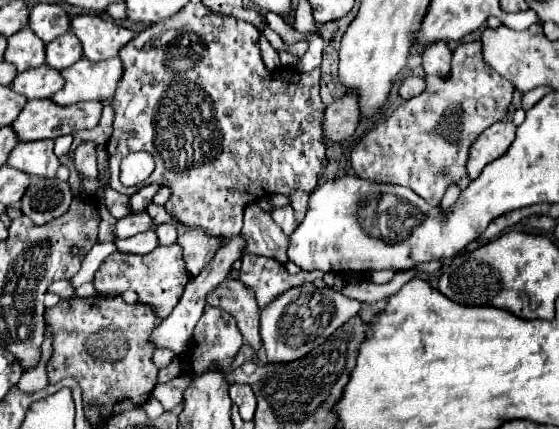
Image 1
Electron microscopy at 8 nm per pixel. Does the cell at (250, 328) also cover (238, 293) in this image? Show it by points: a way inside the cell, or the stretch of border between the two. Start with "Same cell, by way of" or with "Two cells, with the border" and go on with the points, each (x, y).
Same cell, by way of (249, 315)

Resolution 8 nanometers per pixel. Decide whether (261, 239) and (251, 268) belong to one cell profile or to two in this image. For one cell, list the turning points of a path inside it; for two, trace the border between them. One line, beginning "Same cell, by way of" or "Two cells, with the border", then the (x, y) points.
Two cells, with the border (243, 254), (252, 253), (267, 256), (278, 260), (278, 262), (283, 263)

